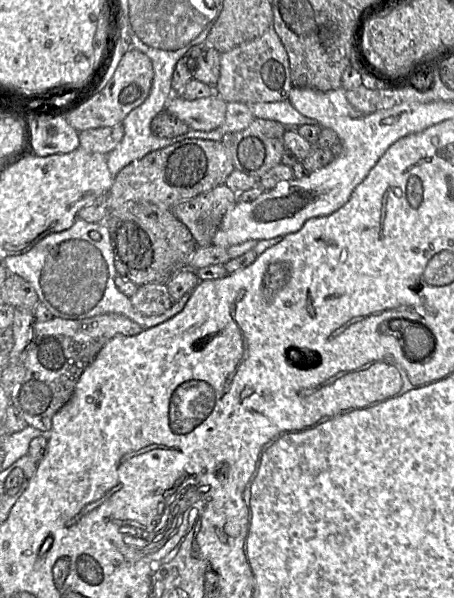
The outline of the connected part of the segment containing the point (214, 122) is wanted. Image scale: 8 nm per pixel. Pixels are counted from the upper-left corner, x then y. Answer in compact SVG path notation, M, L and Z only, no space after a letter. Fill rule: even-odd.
M173 94L165 110L183 121L191 130L211 131L225 120L227 102L219 96L185 100Z

